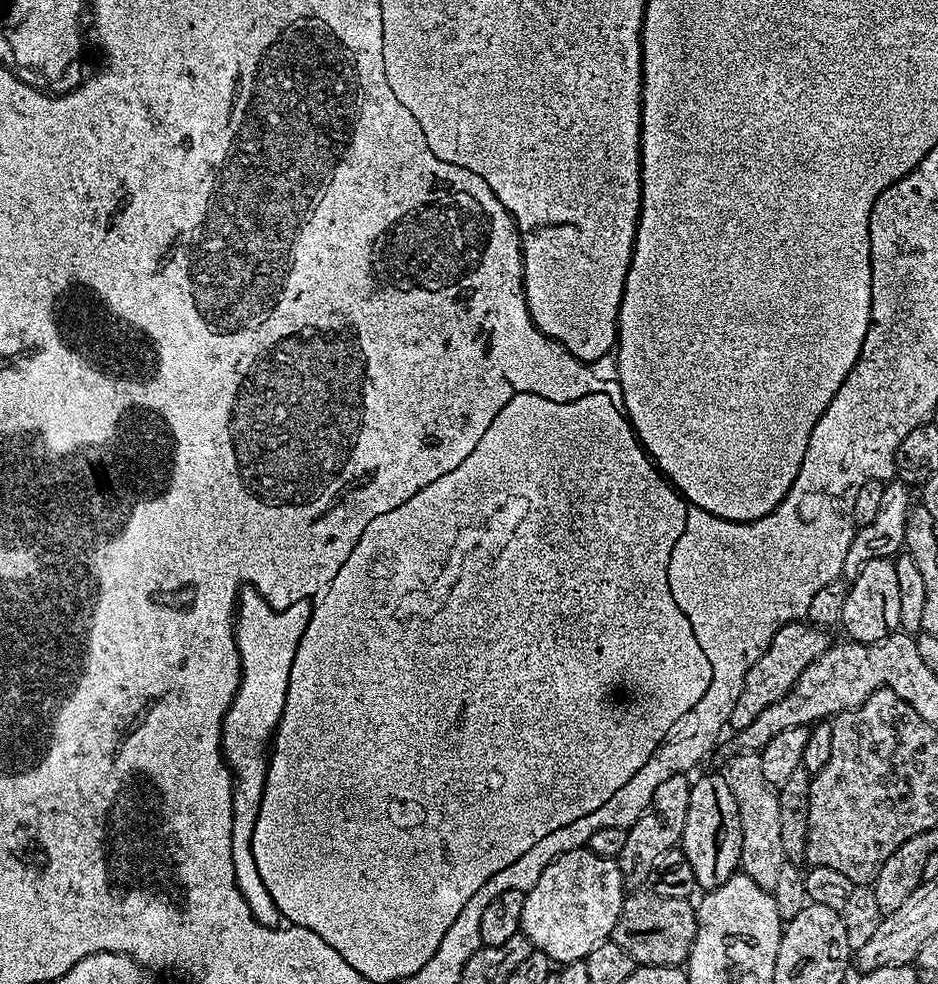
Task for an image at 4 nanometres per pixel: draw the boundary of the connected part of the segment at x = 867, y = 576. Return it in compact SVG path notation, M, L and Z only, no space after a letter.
M888 558L867 560L857 571L855 580L851 581L847 589L848 597L842 606L840 624L849 632L851 639L857 644L880 644L888 639L900 628L900 615L902 614L902 598L898 588L898 570L895 563Z

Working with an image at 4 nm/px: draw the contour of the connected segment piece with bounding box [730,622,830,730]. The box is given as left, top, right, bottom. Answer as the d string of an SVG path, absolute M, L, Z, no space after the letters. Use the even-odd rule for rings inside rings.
M807 622L788 624L780 629L778 635L772 639L772 645L762 654L762 658L758 658L758 662L750 666L742 690L738 694L738 702L732 711L731 727L739 730L750 726L750 722L754 722L754 718L758 718L758 714L762 714L766 706L774 706L774 702L782 699L798 682L806 666L813 664L823 652L828 651L830 641L827 635L829 636L827 631Z

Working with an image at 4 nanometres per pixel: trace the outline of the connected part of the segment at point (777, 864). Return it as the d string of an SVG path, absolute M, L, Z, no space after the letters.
M744 750L741 756L726 769L728 785L738 802L738 814L742 826L742 854L740 868L758 886L771 889L778 882L778 874L786 863L782 850L782 822L780 821L780 798L777 789L762 778L760 757L755 751Z

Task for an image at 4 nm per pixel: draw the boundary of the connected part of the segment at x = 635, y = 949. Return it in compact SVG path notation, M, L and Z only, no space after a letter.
M636 890L625 899L622 908L622 914L616 923L616 929L612 931L611 939L615 940L618 946L622 946L622 950L626 950L626 954L630 954L630 958L636 961L637 965L647 966L649 964L663 964L665 966L680 966L687 961L688 955L692 953L692 943L696 937L696 908L691 905L688 900L682 898L662 898L662 894L654 894L651 890Z

